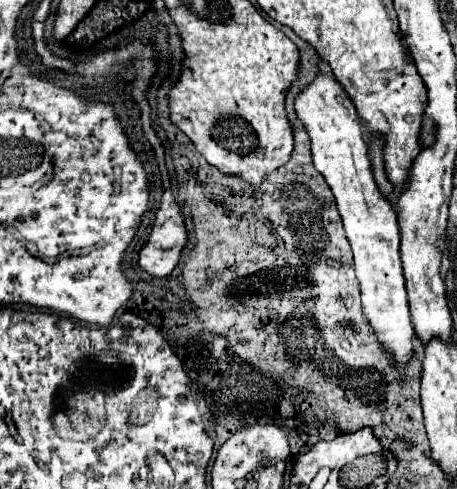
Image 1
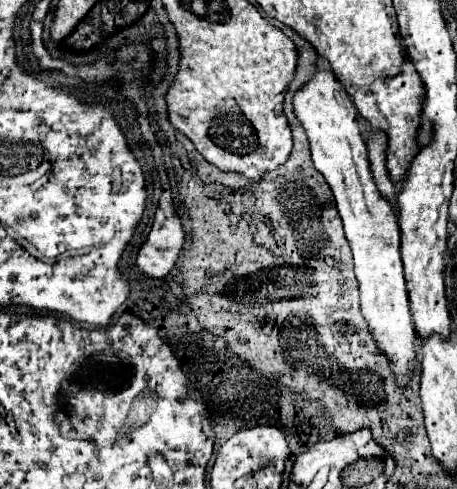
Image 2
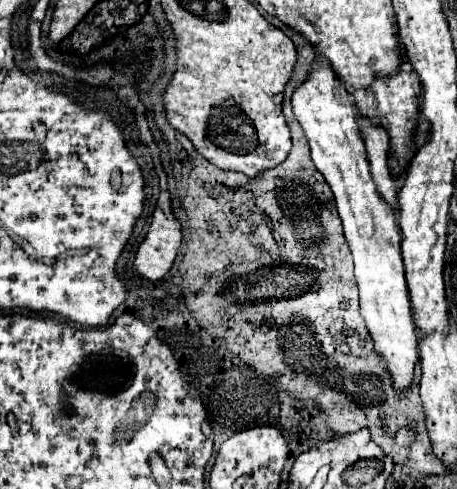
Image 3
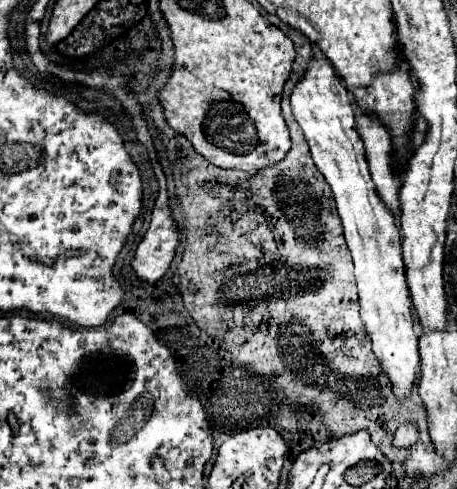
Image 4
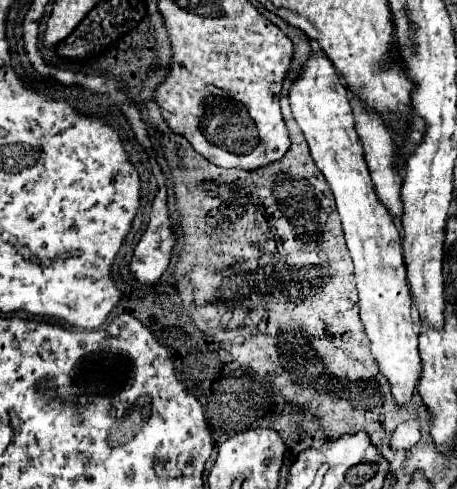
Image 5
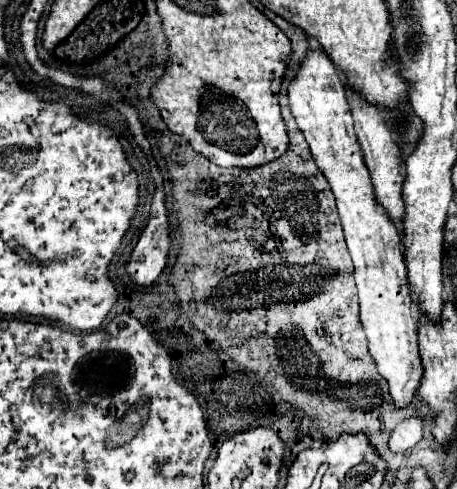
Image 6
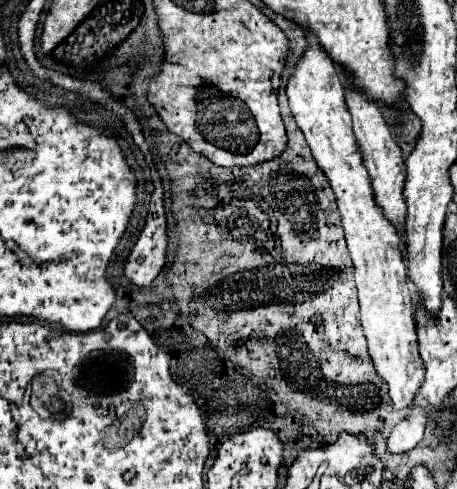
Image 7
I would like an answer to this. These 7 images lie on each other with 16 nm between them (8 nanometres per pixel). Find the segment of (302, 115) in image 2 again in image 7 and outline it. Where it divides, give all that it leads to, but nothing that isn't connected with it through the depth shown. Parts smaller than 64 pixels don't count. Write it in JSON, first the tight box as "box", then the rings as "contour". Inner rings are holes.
{"box":[286,34,424,410],"contour":[[[306,34],[306,38],[306,54],[298,62],[298,68],[294,70],[286,88],[290,110],[306,136],[318,168],[326,174],[334,190],[346,244],[356,270],[354,276],[360,298],[360,322],[368,338],[368,350],[378,374],[388,384],[388,394],[394,408],[402,410],[414,402],[414,396],[424,380],[424,364],[418,354],[416,322],[412,314],[414,288],[402,258],[398,232],[392,222],[388,222],[384,212],[380,212],[380,206],[372,196],[372,184],[354,138],[340,74],[320,42],[310,34]]]}

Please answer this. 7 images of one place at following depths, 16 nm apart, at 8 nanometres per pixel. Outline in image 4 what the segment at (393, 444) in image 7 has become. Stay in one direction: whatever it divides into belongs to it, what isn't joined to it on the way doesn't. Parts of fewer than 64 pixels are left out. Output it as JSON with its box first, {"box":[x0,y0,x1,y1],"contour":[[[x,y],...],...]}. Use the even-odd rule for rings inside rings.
{"box":[394,422,418,448],"contour":[[[412,422],[402,424],[394,434],[394,446],[400,446],[400,448],[408,448],[416,440],[418,440],[418,426],[412,424]]]}

